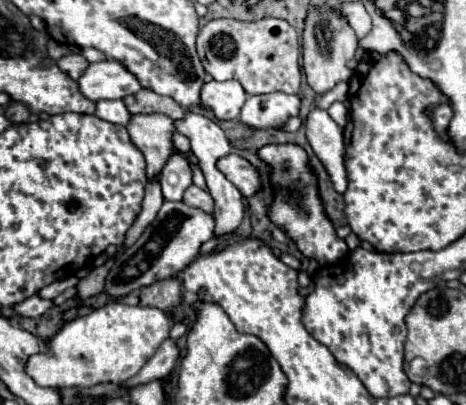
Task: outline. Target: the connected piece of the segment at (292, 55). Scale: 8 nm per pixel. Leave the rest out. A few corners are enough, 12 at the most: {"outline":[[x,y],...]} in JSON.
{"outline":[[285,19],[209,21],[197,53],[247,95],[299,93]]}

